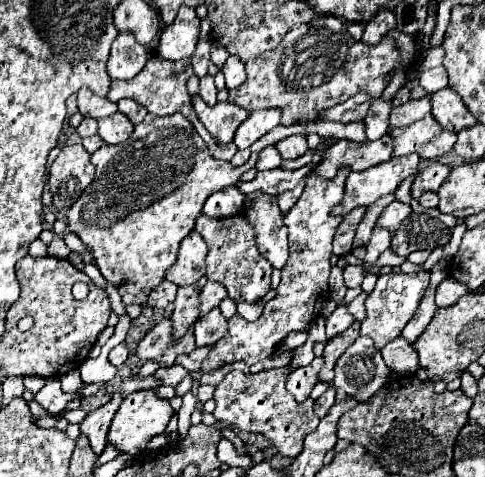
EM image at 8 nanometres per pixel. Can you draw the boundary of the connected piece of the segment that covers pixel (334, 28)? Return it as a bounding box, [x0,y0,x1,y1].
[228,16,400,126]

